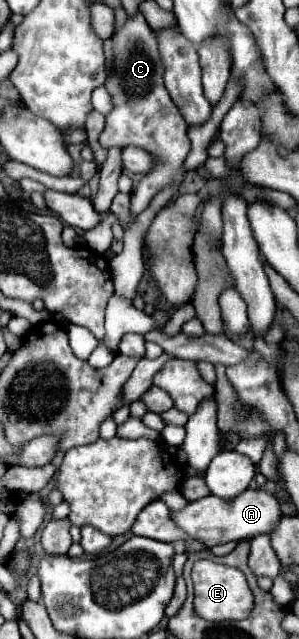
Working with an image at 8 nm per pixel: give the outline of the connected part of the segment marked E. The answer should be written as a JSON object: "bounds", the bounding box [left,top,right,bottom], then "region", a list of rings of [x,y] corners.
{"bounds":[192,560,253,621],"region":[[[199,560],[192,568],[194,585],[194,611],[207,621],[227,621],[227,619],[245,619],[253,609],[253,593],[243,577],[241,569],[219,565],[218,563]]]}

